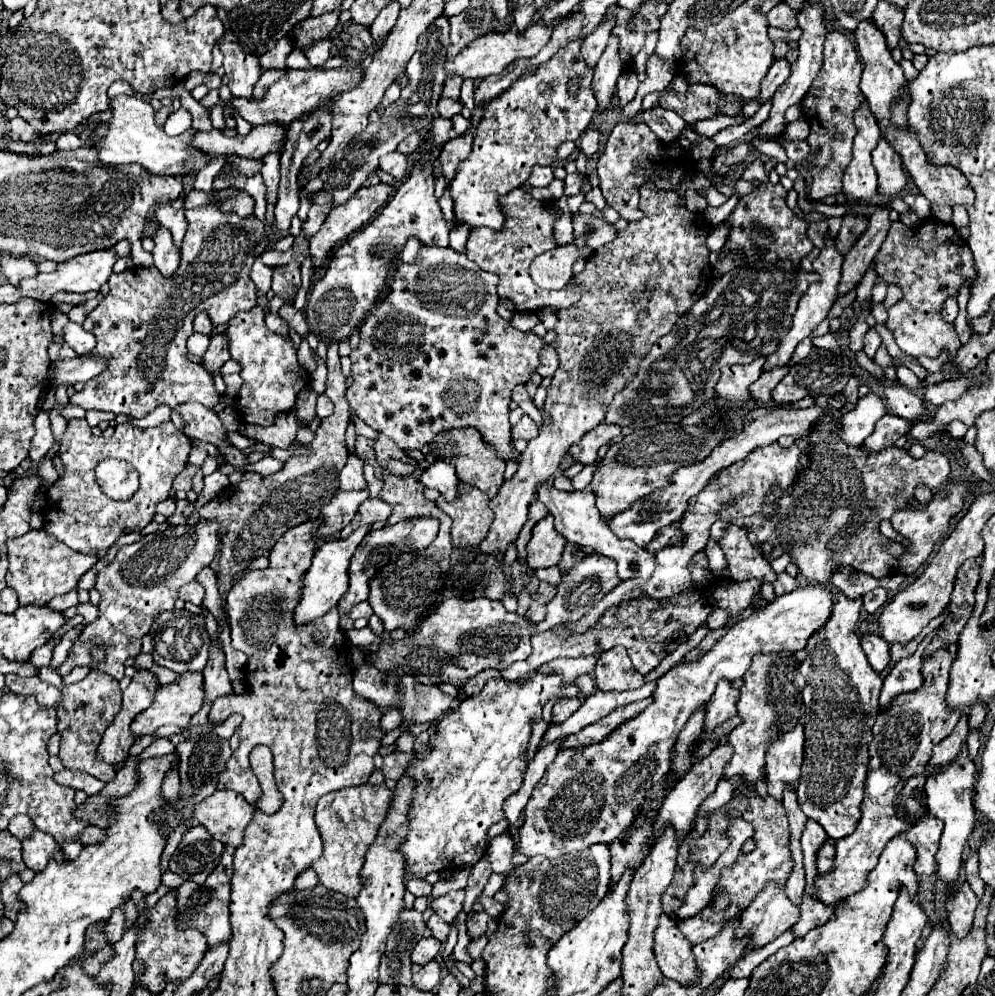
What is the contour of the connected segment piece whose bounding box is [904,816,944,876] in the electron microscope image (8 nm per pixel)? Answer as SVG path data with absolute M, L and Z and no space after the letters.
M922 816L916 826L912 826L904 836L914 844L918 858L914 864L914 872L918 876L930 876L934 872L934 854L938 850L940 834L942 834L942 820L934 816Z

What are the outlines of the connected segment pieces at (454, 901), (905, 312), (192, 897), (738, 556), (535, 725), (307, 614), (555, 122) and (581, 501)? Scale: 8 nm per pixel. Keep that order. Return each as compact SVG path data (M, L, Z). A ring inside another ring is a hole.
M464 890L458 892L450 892L448 896L438 896L430 900L430 908L448 924L452 924L452 920L462 912L462 902L464 902Z
M936 218L924 220L916 228L892 222L882 248L874 258L874 270L886 284L896 284L904 292L904 298L890 308L888 318L888 330L894 334L900 350L908 356L930 358L938 358L940 352L946 350L952 360L962 344L954 324L948 324L942 318L942 306L946 298L958 296L962 284L974 284L976 280L972 253L956 228Z
M226 846L220 858L220 864L216 866L216 870L208 876L208 880L204 884L194 884L194 882L184 882L180 888L176 888L176 900L178 900L178 912L180 912L180 922L186 920L198 928L206 938L208 938L208 946L216 946L222 942L230 940L230 912L228 912L228 904L230 904L230 878L232 878L232 856L234 856L234 848Z
M730 526L722 536L720 546L726 554L730 578L736 582L758 578L762 582L774 582L776 574L768 560L764 560L750 544L746 532L740 526Z
M532 720L532 736L530 736L530 742L528 742L528 762L532 760L534 752L540 748L540 742L542 742L542 736L546 734L548 730L548 722L546 720Z
M372 526L366 528L358 528L354 530L348 538L338 538L338 540L330 540L324 542L312 560L310 570L304 576L304 590L302 590L302 598L296 606L296 614L294 614L294 622L296 624L306 624L314 618L324 616L330 608L334 608L340 600L340 596L348 590L348 566L350 566L350 558L356 552L358 544L364 540L364 536L372 530Z
M576 36L546 64L540 64L534 74L520 76L498 100L486 104L486 112L476 128L470 158L458 166L456 178L448 188L458 222L466 222L470 228L488 226L500 230L504 216L498 198L524 186L534 166L550 166L556 148L566 140L578 140L586 130L598 104L592 90L594 68L582 58L582 44L584 38ZM570 82L578 82L574 96L568 92Z
M540 486L538 488L538 500L550 510L550 514L554 516L554 528L572 544L580 544L580 546L590 546L594 552L600 552L604 556L612 556L618 562L618 574L622 580L634 578L634 576L642 576L642 578L650 578L652 570L654 570L654 552L648 552L646 548L636 546L632 540L622 540L618 538L606 524L606 520L602 520L602 516L598 516L598 508L594 504L594 492L590 492L590 488L584 488L582 491L560 492L554 486Z

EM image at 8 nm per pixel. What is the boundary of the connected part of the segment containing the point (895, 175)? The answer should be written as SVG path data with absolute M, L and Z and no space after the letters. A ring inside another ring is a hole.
M886 134L880 136L880 142L872 152L872 158L874 158L874 168L878 172L878 192L884 198L896 196L906 184L906 174L902 168L902 158L886 142Z

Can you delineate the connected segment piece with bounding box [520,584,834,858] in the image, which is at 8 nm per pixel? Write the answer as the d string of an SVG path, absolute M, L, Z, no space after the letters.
M814 584L806 588L796 588L788 594L778 596L774 602L766 604L766 608L754 610L754 614L738 622L730 632L720 638L714 648L702 656L698 662L680 662L676 664L670 672L666 672L662 678L656 680L656 690L654 690L654 702L636 718L624 722L618 726L604 742L592 744L586 748L564 748L558 752L556 760L546 768L544 778L534 786L534 792L524 808L524 826L520 828L520 850L526 856L536 856L542 854L546 858L558 858L566 852L572 850L584 850L586 846L594 842L604 842L610 844L614 838L618 838L634 820L634 812L638 804L642 804L644 794L670 770L672 762L672 748L676 744L678 732L684 728L686 720L690 714L708 702L714 694L716 682L726 678L726 680L738 680L746 674L750 668L752 656L760 652L780 652L780 650L802 650L808 642L808 638L818 632L830 618L832 614L832 586L824 584Z

